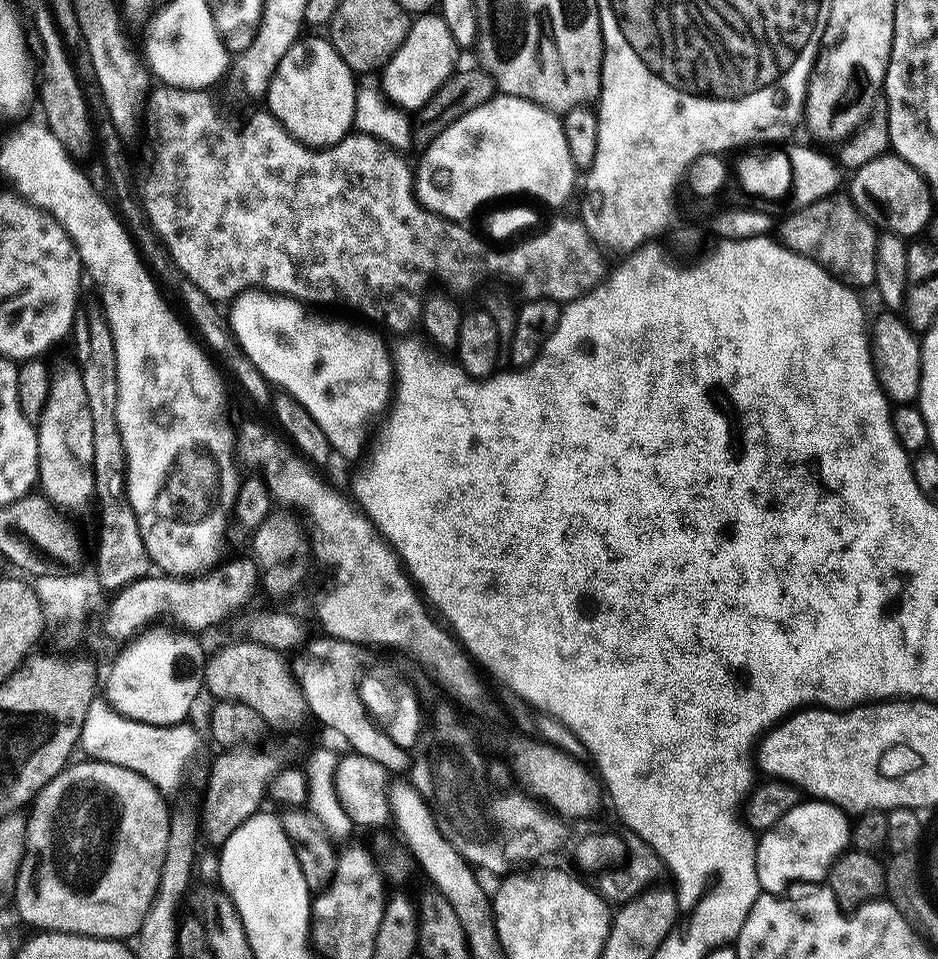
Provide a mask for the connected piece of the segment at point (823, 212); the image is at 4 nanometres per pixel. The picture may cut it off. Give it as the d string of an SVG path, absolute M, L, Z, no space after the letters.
M833 194L826 200L803 205L793 220L781 228L779 235L787 248L817 260L827 266L833 276L849 285L875 285L877 229L871 220L857 211L847 195L840 195Z

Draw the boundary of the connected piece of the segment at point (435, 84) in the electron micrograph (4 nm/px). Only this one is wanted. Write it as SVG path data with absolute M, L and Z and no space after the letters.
M430 12L415 17L409 23L408 33L402 46L398 46L396 53L388 59L388 63L382 69L383 95L397 109L423 109L437 89L445 83L448 77L453 75L456 68L454 66L456 55L458 55L458 49L453 36L438 14Z

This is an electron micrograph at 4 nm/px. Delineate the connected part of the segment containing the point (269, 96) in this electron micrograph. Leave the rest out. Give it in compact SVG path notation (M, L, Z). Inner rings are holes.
M323 35L297 40L274 70L266 93L267 111L296 140L309 148L328 148L353 131L357 77Z

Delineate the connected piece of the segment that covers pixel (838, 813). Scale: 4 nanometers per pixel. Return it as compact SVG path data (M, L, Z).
M827 800L805 801L794 805L781 820L779 817L756 841L756 873L765 893L787 893L791 884L819 885L827 877L833 861L849 847L850 820L844 809Z

